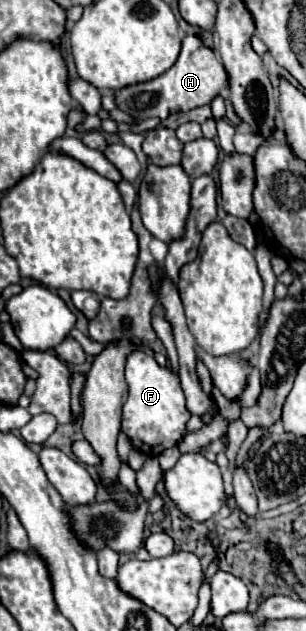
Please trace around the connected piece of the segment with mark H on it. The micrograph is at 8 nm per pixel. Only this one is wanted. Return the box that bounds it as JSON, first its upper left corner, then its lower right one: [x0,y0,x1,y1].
[114,36,228,120]

